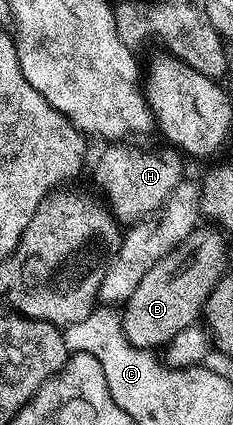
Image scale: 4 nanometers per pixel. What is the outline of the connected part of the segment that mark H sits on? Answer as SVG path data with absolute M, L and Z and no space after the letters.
M134 142L107 143L94 164L94 178L106 194L104 198L110 211L126 226L137 223L144 214L160 206L184 179L183 157L173 147L137 148L130 143Z

